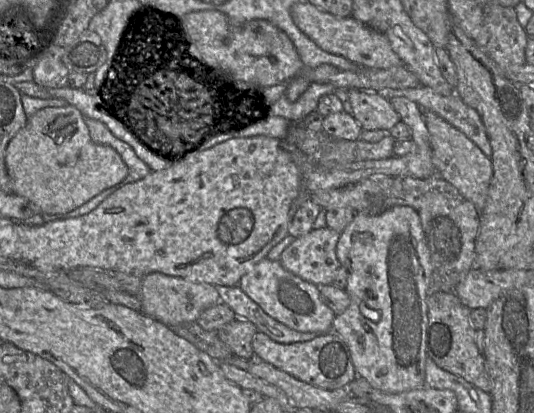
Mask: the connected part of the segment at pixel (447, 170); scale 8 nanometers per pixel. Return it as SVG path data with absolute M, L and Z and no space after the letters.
M423 111L423 116L430 134L433 163L437 170L437 176L455 187L464 198L475 205L480 213L486 204L489 185L493 176L490 158L486 157L464 133L436 113Z

